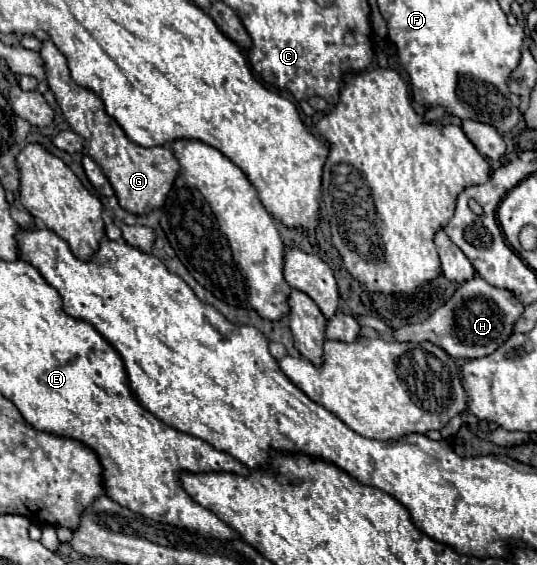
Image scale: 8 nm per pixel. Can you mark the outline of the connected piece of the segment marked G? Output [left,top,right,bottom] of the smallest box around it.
[41,41,179,215]

